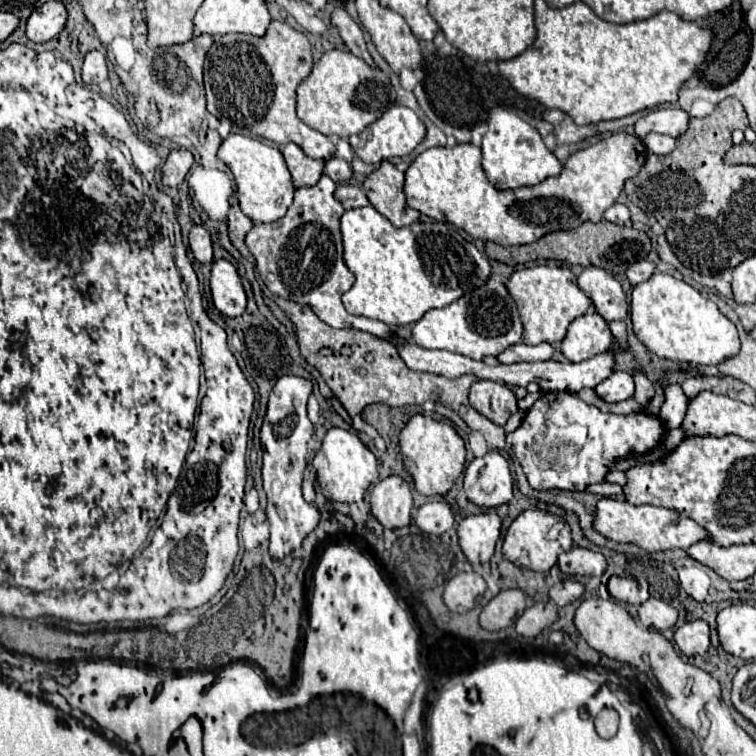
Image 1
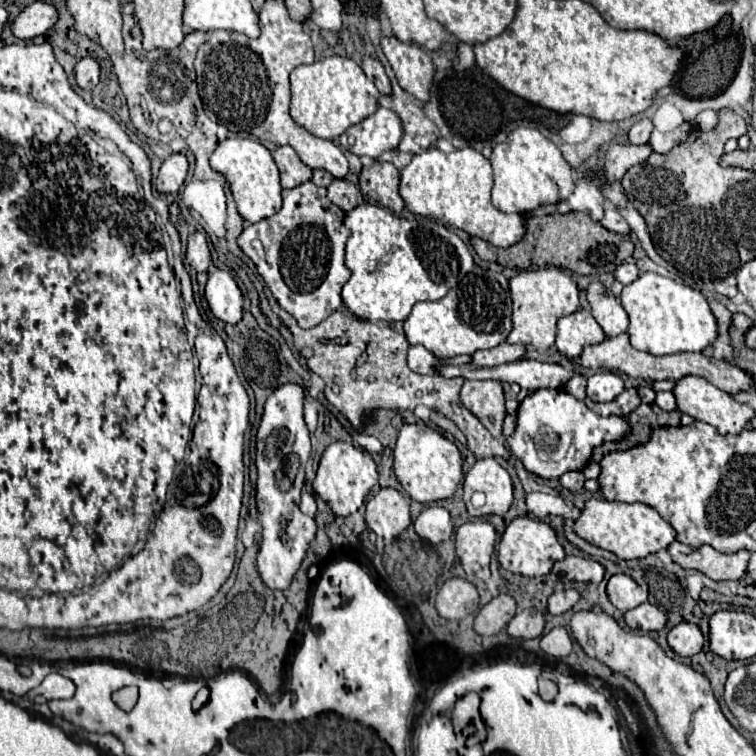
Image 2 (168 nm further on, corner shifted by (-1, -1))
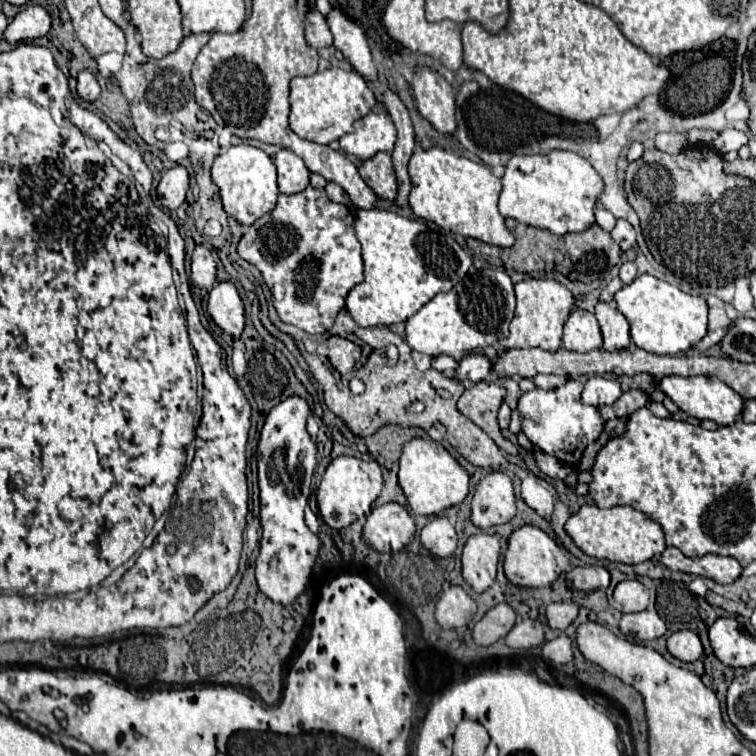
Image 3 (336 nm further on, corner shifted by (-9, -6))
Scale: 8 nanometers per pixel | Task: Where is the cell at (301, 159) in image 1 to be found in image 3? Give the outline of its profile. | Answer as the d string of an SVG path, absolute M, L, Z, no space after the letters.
M280 150L274 156L274 164L278 168L278 190L282 194L296 194L308 186L310 170L292 150Z

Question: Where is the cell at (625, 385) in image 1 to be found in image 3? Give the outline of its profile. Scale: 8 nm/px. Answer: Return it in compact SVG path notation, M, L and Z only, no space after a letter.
M590 376L582 390L582 404L590 406L602 406L602 404L614 404L620 398L622 390L618 380L604 378L604 376Z

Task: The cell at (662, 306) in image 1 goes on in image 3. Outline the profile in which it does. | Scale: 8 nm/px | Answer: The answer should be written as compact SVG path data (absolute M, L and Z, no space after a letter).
M650 274L638 276L632 284L622 286L614 296L616 308L626 316L630 324L632 342L654 354L674 356L688 350L692 344L704 338L708 326L708 306L702 296L690 296L678 286L672 286L664 280L658 280Z

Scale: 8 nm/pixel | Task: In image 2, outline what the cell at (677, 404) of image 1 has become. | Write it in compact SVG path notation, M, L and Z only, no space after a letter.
M660 391L656 395L656 405L664 411L674 411L676 409L676 397L672 391Z

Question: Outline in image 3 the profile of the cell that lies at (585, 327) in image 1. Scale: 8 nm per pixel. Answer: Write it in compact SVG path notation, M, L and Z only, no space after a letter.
M576 308L564 324L562 346L574 352L588 352L588 350L600 348L602 332L600 332L596 316L592 312Z

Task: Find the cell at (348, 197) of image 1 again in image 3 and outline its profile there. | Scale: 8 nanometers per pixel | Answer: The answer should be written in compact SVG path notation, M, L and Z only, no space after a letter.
M328 182L324 190L326 190L326 194L328 194L328 198L330 198L330 200L334 200L334 202L338 202L338 204L346 204L346 206L350 206L350 208L352 208L352 204L350 204L348 196L344 194L344 190L342 190L338 184Z

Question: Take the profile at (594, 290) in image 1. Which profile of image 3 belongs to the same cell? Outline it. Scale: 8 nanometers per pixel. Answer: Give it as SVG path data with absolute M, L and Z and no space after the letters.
M598 302L596 304L596 320L602 330L602 350L618 352L630 346L630 326L626 318L614 308L614 304Z

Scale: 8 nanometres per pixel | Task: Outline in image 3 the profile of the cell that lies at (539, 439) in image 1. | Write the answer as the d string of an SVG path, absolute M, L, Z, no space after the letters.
M568 378L564 386L558 386L554 390L534 388L530 392L524 392L518 400L518 412L522 416L522 432L530 438L530 442L540 448L546 454L554 454L560 462L574 466L586 444L598 438L598 434L604 428L604 420L598 416L598 410L594 406L586 406L580 402L582 394L582 382Z

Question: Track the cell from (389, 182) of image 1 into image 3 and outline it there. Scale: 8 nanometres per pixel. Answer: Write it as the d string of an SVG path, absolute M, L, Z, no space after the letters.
M378 152L372 158L364 160L358 168L362 180L376 192L382 200L394 200L398 184L392 168L392 158L386 152Z

